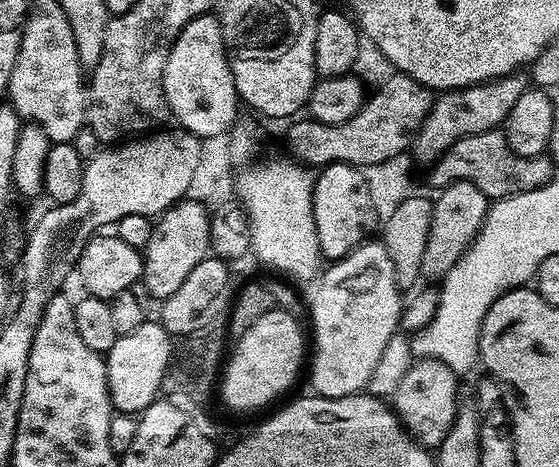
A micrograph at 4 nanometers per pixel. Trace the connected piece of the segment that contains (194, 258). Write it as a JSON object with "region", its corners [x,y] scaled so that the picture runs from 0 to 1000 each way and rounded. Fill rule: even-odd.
{"region":[[[326,424],[279,465],[274,499],[256,535],[259,567],[250,595],[250,606],[259,610],[275,645],[286,647],[313,630],[327,595],[335,595],[335,587],[376,546],[376,456],[360,433]]]}

